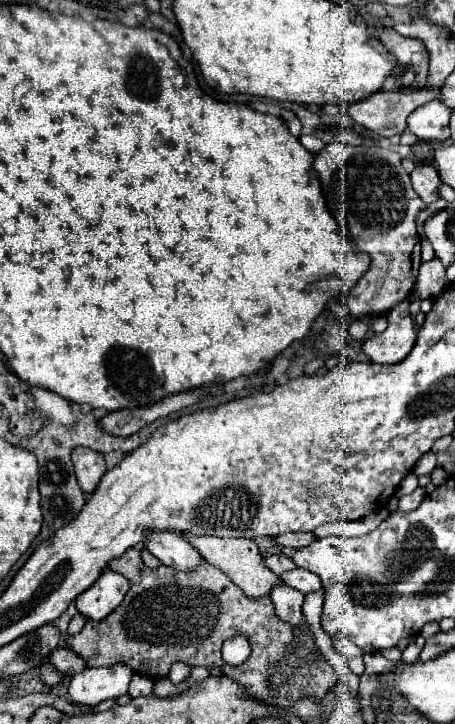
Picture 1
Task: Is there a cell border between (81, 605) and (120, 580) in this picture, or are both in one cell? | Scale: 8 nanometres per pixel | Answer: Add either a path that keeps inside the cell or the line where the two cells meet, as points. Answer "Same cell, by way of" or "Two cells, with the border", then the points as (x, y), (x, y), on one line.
Same cell, by way of (96, 614), (104, 596)

